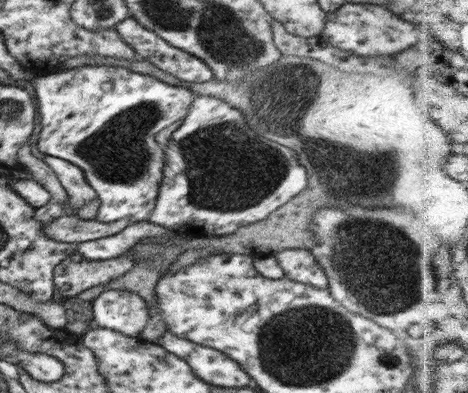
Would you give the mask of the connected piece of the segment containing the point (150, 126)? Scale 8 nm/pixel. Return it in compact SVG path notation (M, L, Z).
M87 65L71 70L63 70L59 72L51 72L37 76L32 82L35 89L35 96L37 97L37 104L39 104L39 124L41 124L41 132L39 132L39 141L37 148L44 155L51 155L63 160L71 161L79 168L83 169L85 180L91 185L91 188L97 193L96 198L101 200L99 211L97 211L96 219L104 223L114 223L116 220L131 219L132 222L147 221L151 211L155 206L155 198L159 194L159 185L161 184L164 174L163 167L167 164L167 151L159 146L156 141L156 134L161 132L163 128L182 121L189 113L192 101L196 99L196 92L191 92L188 88L180 87L179 85L170 85L166 82L154 79L149 75L142 75L140 73L131 72L128 69L121 67L114 67L111 65Z

